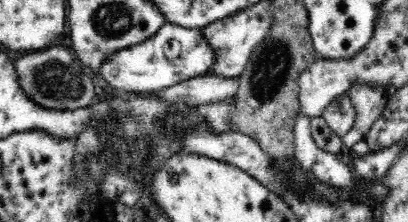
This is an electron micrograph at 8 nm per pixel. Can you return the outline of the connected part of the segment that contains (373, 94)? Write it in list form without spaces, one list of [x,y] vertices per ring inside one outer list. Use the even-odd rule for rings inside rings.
[[[353,81],[345,94],[351,97],[355,107],[355,122],[347,134],[342,136],[342,143],[350,150],[361,140],[365,140],[366,134],[387,106],[391,85],[377,85],[367,81]]]

